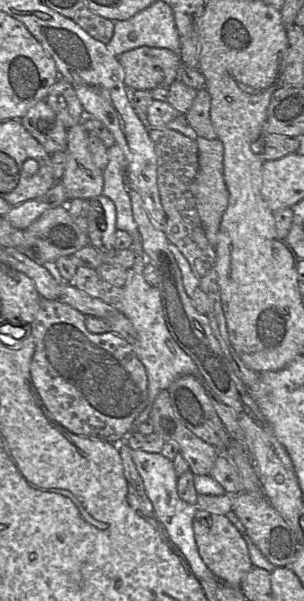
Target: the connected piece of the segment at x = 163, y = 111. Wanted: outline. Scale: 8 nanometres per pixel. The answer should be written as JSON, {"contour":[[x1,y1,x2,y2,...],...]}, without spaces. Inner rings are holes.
{"contour":[[153,100,146,115,150,127,176,130,192,140,198,138,188,123,186,114,176,110,168,102]]}

